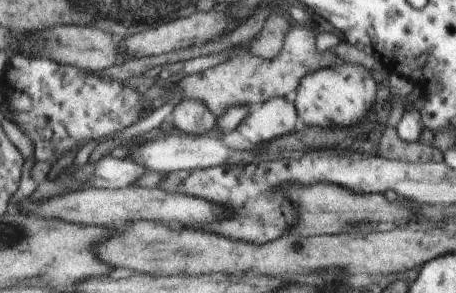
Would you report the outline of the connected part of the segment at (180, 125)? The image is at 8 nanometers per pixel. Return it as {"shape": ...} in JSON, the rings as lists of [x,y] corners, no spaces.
{"shape":[[[193,98],[183,99],[176,105],[172,115],[174,127],[182,133],[201,136],[213,131],[218,117],[205,102]]]}

